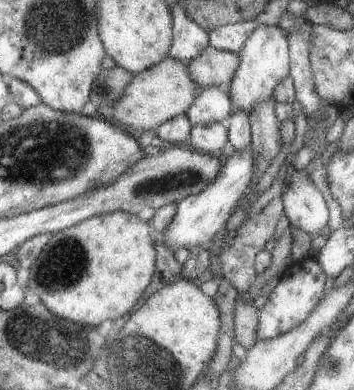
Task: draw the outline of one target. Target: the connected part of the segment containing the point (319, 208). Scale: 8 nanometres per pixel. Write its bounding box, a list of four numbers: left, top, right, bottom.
[281,172,329,238]

